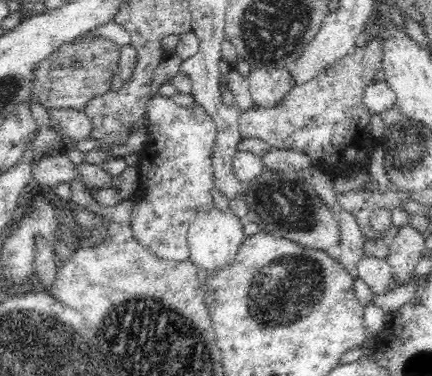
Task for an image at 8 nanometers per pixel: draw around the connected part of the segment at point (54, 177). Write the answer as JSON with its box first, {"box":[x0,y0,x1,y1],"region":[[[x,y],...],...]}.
{"box":[32,154,81,190],"region":[[[47,154],[42,156],[32,168],[33,178],[39,189],[52,190],[61,183],[81,181],[80,172],[76,170],[77,164],[62,154]]]}

